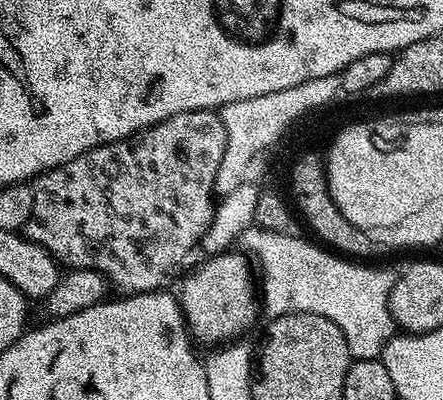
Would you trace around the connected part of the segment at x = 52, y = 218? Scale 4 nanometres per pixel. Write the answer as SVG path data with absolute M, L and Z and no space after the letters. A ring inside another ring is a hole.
M211 110L178 113L166 121L156 124L155 127L148 127L144 131L134 133L125 139L119 139L113 143L90 149L86 153L74 157L74 161L66 161L66 165L58 165L54 169L44 171L31 180L30 186L34 193L34 209L30 213L30 221L26 221L22 233L30 241L34 241L47 249L56 259L56 262L65 268L78 271L96 271L99 275L103 275L111 286L113 283L120 290L117 292L121 296L141 295L142 293L171 288L173 286L171 283L174 282L173 284L175 284L181 274L180 266L183 265L184 258L195 249L196 243L198 247L198 244L203 240L206 229L216 213L218 194L216 192L215 175L218 173L218 167L222 164L226 147L226 126L223 125L221 116L215 110Z

